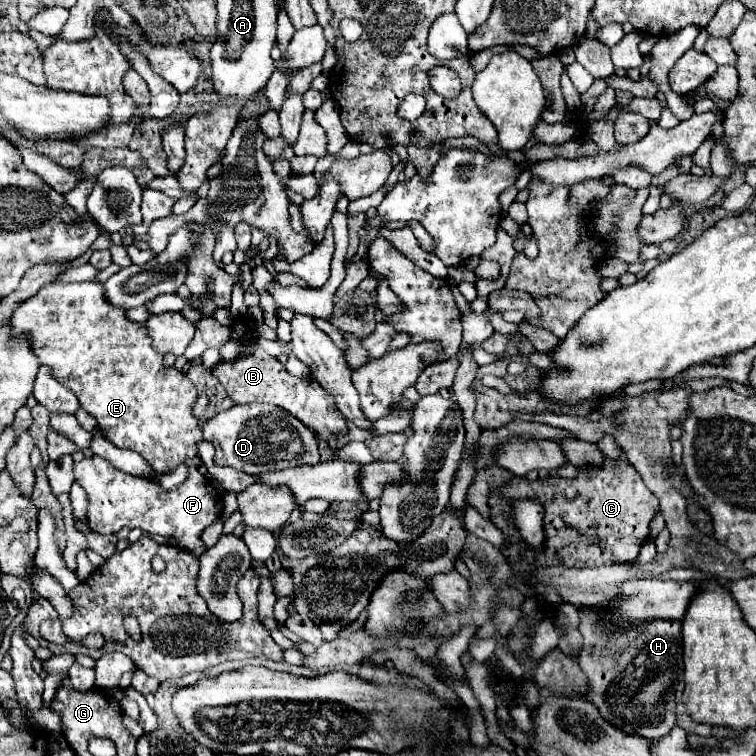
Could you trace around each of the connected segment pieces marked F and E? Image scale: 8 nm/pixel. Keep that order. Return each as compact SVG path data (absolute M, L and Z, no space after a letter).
M99 455L75 463L73 469L75 469L75 481L87 491L89 497L89 511L87 511L89 529L103 535L117 533L123 527L131 529L139 527L151 535L177 537L181 549L191 549L191 553L199 557L205 549L201 543L203 529L209 527L213 521L217 521L223 511L221 493L207 481L203 473L197 471L197 467L189 467L187 481L171 491L163 491L151 479L127 475L115 469L107 459Z
M51 281L47 285L43 285L39 289L39 293L31 299L27 299L15 313L13 313L13 319L11 319L11 325L13 325L13 333L29 333L31 339L33 339L33 347L35 347L35 353L39 357L39 363L41 365L47 365L53 369L53 375L55 379L59 379L63 385L67 385L69 389L73 389L73 393L77 395L81 407L93 415L97 419L97 427L99 431L103 433L103 437L107 437L113 445L121 447L121 449L131 449L131 451L137 451L149 465L151 469L155 469L157 473L161 475L167 475L171 473L177 465L185 463L185 459L191 459L197 455L197 443L203 441L203 433L201 433L201 427L199 427L199 421L197 417L193 415L193 405L197 403L197 389L195 385L189 381L189 377L175 369L175 367L165 367L163 365L163 355L159 355L159 351L153 347L151 343L151 337L147 335L147 327L143 323L135 323L135 321L129 321L125 317L125 307L119 307L119 305L111 305L105 297L105 289L101 283L97 281L87 281L87 283L63 283L63 281Z

